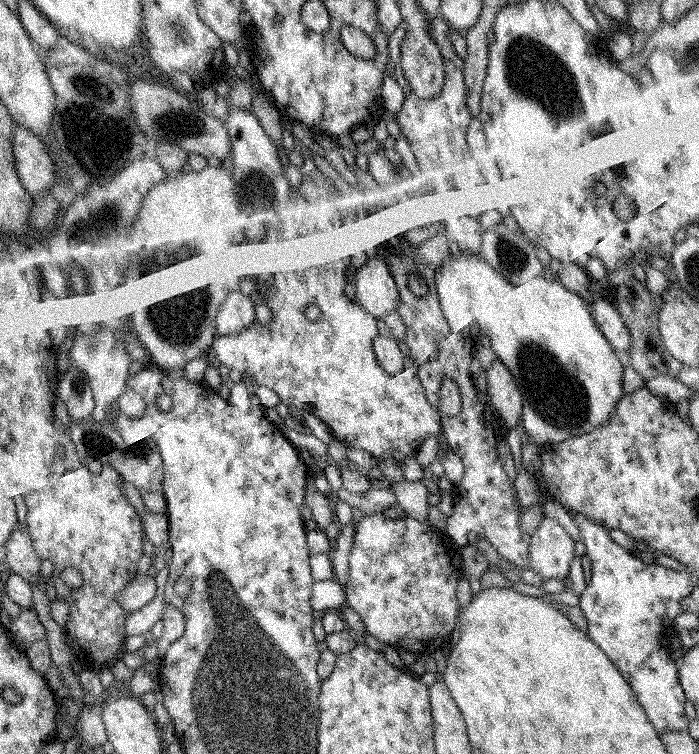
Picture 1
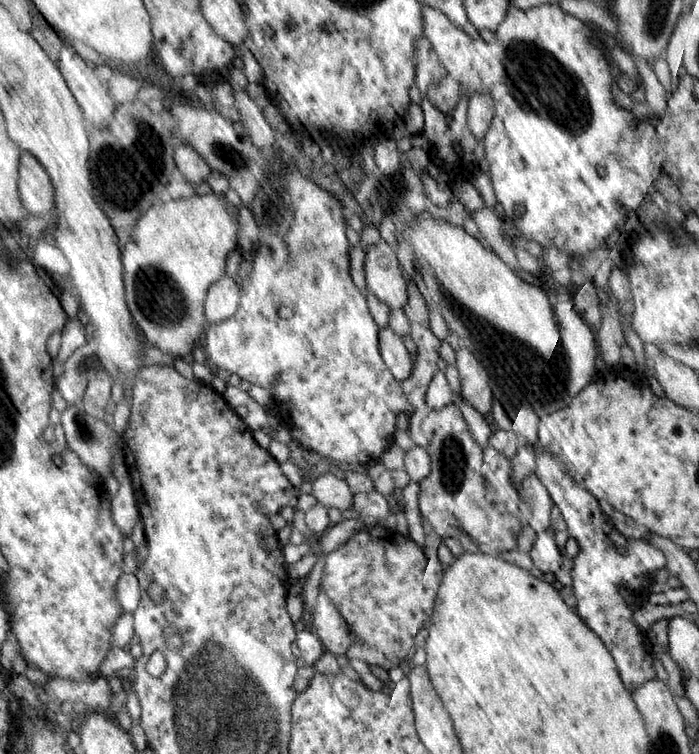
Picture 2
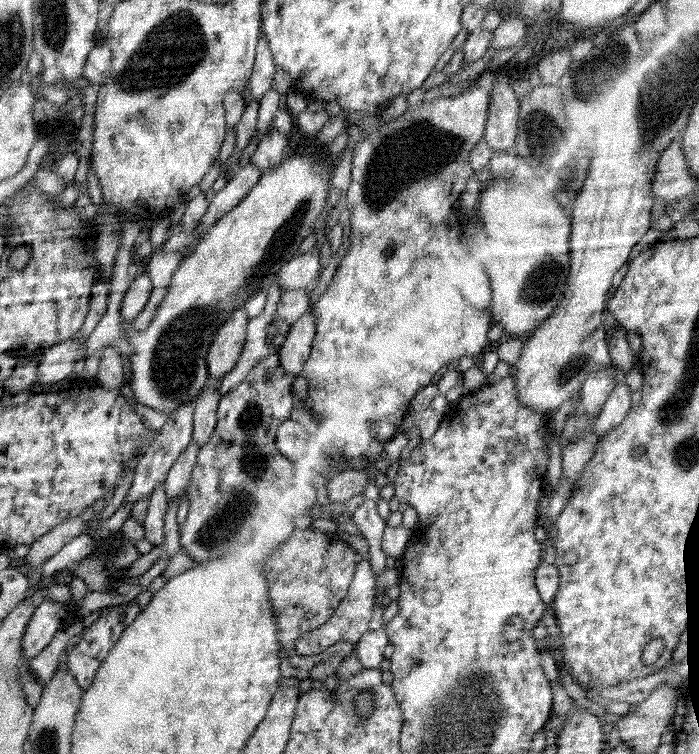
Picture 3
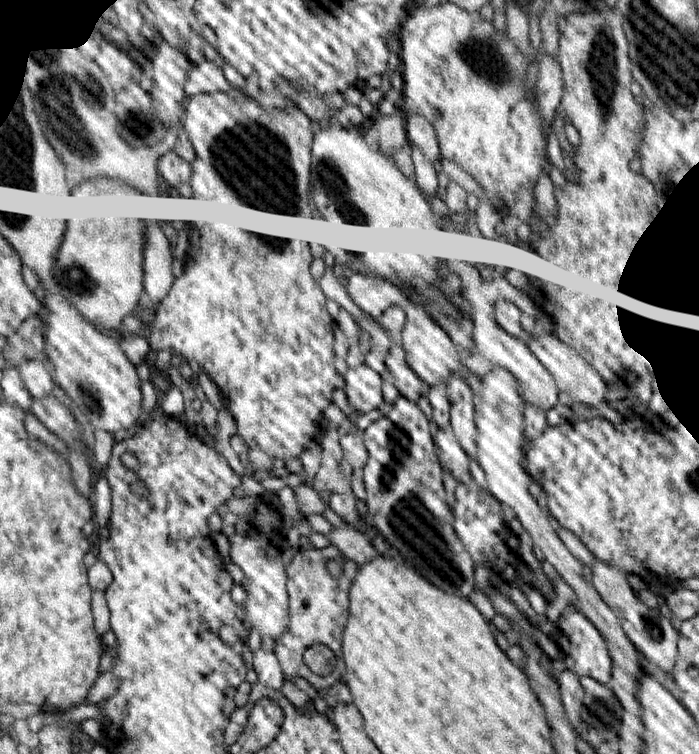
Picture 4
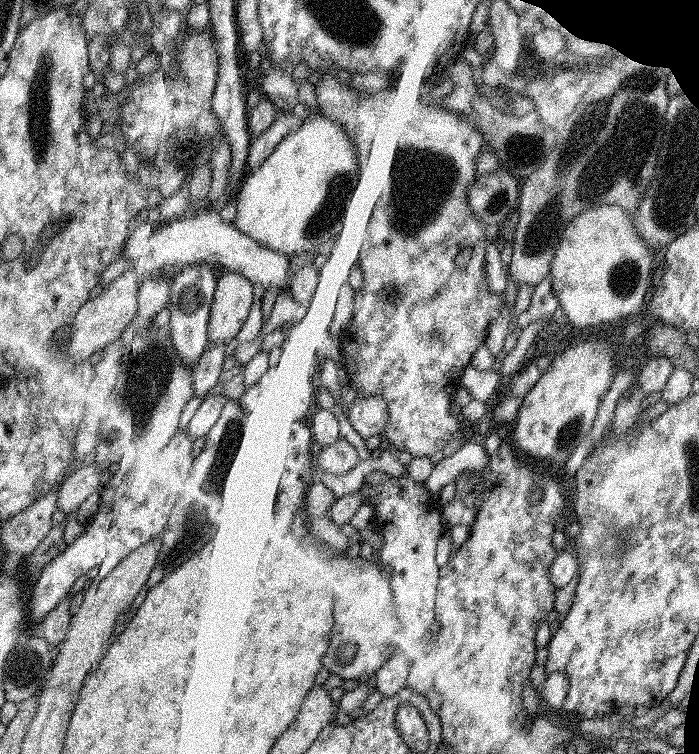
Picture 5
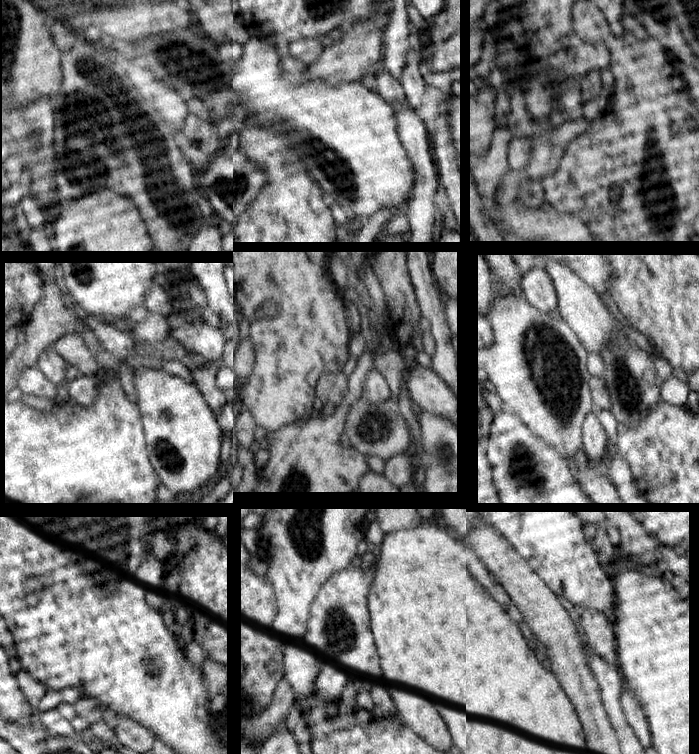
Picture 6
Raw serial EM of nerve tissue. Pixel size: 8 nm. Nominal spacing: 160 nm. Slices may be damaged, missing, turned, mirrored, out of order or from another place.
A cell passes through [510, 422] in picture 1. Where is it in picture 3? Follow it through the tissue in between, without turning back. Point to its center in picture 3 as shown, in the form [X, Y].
[223, 352]

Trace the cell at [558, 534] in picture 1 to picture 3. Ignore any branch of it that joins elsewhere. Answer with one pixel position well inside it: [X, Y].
[176, 480]

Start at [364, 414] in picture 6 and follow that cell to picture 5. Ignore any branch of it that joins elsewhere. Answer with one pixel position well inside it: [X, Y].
[339, 459]

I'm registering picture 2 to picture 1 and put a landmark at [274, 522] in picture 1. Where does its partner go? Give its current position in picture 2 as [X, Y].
[247, 535]

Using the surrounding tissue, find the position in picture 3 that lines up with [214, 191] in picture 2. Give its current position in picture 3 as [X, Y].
[484, 171]

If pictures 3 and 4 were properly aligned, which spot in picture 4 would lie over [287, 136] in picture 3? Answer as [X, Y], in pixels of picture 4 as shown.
[375, 143]

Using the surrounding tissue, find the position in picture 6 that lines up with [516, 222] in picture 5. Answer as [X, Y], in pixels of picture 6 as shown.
[203, 207]

